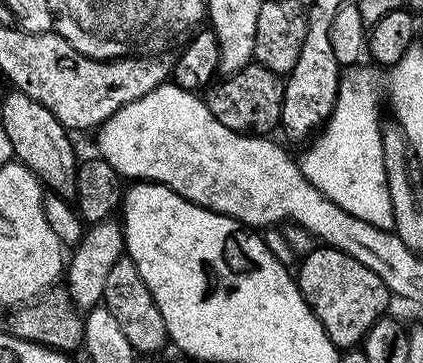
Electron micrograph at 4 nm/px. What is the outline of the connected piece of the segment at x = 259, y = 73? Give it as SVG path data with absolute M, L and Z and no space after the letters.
M253 61L242 69L238 69L233 75L217 78L203 92L202 98L210 109L210 113L214 113L214 117L218 117L218 121L222 121L222 125L226 125L226 129L239 135L268 137L273 134L272 130L277 130L280 127L280 114L284 108L284 79L278 73L274 73L262 64Z

